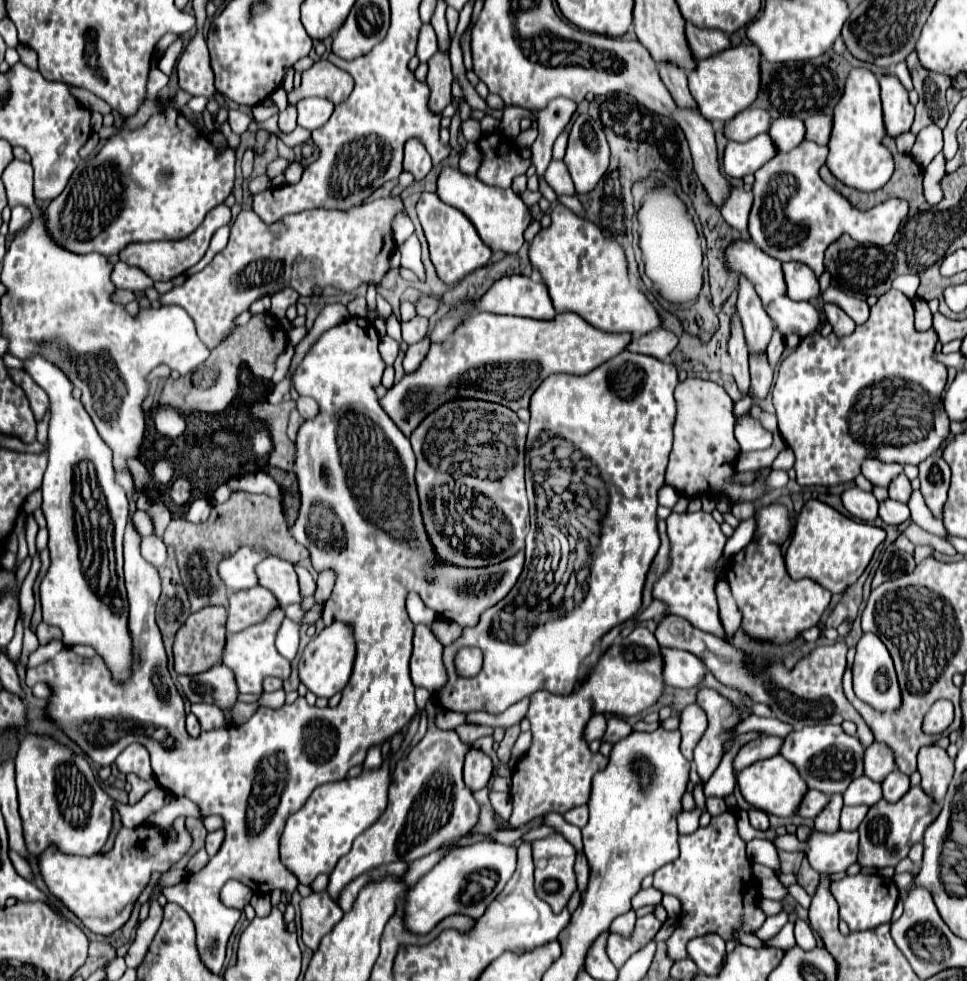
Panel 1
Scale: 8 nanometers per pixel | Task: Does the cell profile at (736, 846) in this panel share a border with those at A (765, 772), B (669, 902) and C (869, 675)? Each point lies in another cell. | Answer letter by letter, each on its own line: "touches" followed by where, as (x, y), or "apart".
A: apart
B: touches (678, 900)
C: apart

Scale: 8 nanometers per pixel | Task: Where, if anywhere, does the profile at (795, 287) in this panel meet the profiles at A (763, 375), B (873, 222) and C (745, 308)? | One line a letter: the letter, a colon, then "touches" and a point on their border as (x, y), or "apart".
A: apart
B: touches (804, 264)
C: apart

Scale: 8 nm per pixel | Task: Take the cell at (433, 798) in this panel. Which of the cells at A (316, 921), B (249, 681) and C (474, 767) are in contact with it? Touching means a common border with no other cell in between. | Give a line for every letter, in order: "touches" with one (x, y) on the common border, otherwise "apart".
A: touches (330, 896)
B: apart
C: touches (463, 774)

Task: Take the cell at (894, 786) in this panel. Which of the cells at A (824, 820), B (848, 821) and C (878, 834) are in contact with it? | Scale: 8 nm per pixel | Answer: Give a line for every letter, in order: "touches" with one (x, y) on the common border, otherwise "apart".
A: apart
B: apart
C: touches (899, 798)

